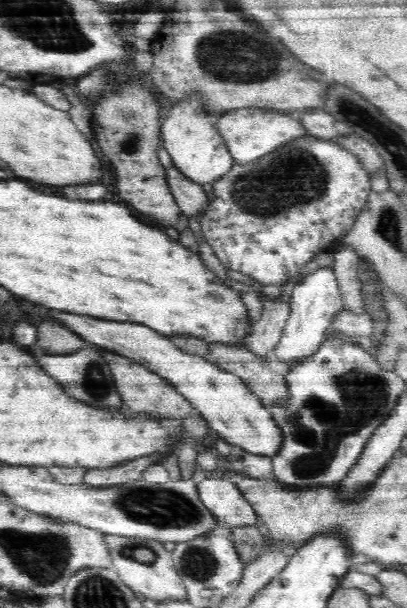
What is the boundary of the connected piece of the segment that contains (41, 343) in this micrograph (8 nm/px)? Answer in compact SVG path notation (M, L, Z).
M42 321L36 325L36 346L46 354L66 354L80 350L80 346L86 346L76 334L60 327L54 321Z

